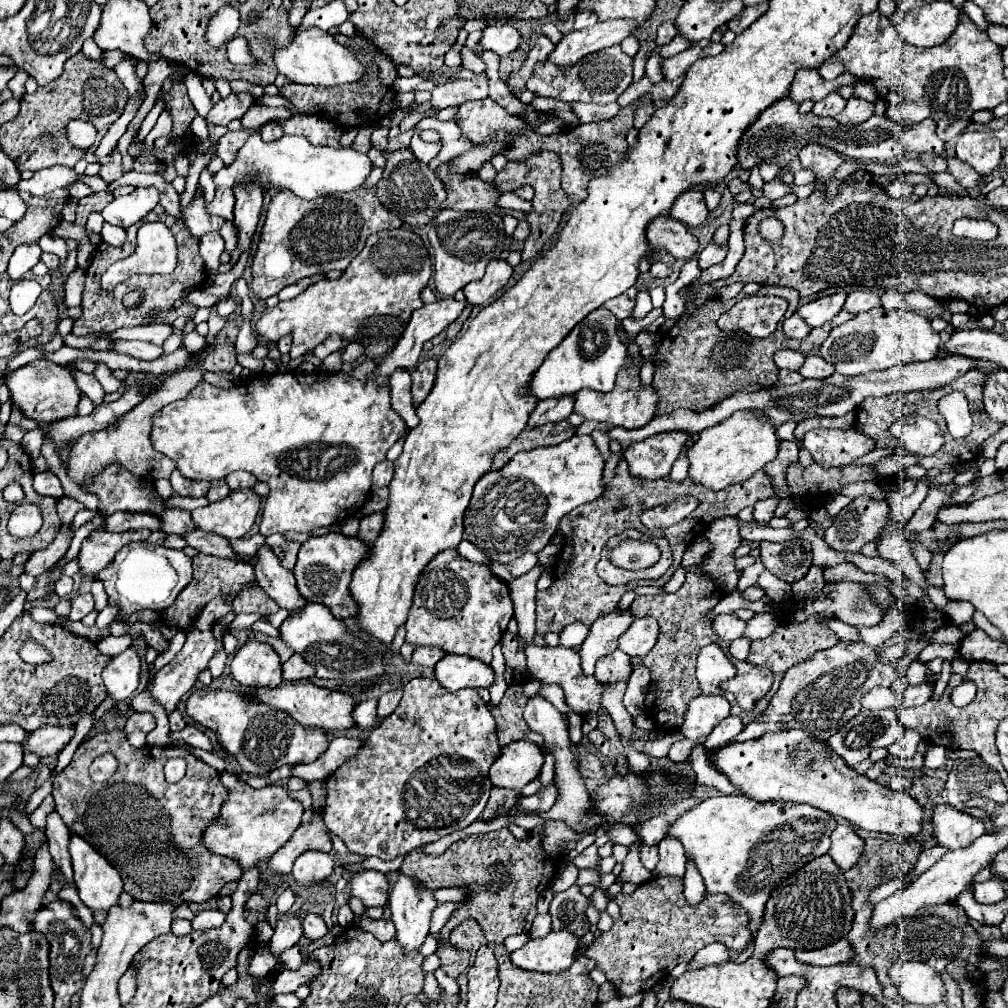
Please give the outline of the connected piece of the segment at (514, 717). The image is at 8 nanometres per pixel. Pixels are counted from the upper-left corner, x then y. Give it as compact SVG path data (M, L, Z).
M514 683L506 689L504 697L502 697L502 703L500 707L492 707L490 705L490 713L494 715L496 723L498 723L498 739L500 739L500 745L508 745L508 743L514 743L514 741L520 741L520 739L528 739L536 745L542 747L544 739L540 733L534 733L526 723L524 723L524 705L526 705L526 695L522 691L522 683Z

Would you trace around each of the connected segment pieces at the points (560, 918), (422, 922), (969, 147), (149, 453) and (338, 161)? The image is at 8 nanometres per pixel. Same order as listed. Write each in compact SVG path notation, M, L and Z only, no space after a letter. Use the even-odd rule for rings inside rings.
M570 887L564 893L554 895L550 903L550 915L552 915L552 929L566 929L572 931L572 935L582 937L590 931L590 921L586 917L588 899L580 893L580 887Z
M400 873L390 891L392 923L396 925L396 941L408 951L418 949L428 937L430 917L436 909L434 891L416 883L410 875Z
M966 131L956 143L956 157L984 177L998 167L1002 159L1002 147L996 135L990 131Z
M224 341L212 347L210 355L204 357L204 361L194 367L194 369L182 369L176 371L172 375L166 377L166 381L162 383L162 389L158 389L156 393L148 395L140 405L136 405L130 413L122 415L112 427L102 429L102 431L94 431L94 433L86 433L82 435L72 453L70 453L70 465L68 465L68 477L78 483L78 485L88 485L90 479L94 475L98 475L104 467L108 467L108 463L118 463L122 467L126 467L130 473L138 475L138 477L152 477L152 479L170 479L170 473L174 471L176 463L172 459L168 459L166 455L158 453L152 447L150 441L150 427L152 427L152 415L158 413L164 405L182 399L184 395L188 395L188 391L192 391L192 387L196 387L196 383L202 381L202 375L206 371L212 373L228 373L232 371L232 367L236 365L236 347L232 341Z
M258 129L246 139L244 147L238 151L236 161L230 167L220 169L214 175L216 187L234 187L244 181L270 183L276 189L288 189L302 199L316 199L328 193L358 189L372 171L372 161L368 155L354 151L352 147L316 147L304 137L284 135L276 143L264 143Z

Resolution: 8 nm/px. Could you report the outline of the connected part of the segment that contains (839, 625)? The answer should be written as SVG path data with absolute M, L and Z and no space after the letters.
M828 619L826 625L828 625L836 635L838 635L840 641L852 643L852 641L858 641L858 639L860 639L860 635L858 635L858 631L856 631L854 627L850 627L850 625L846 625L846 623L838 621L838 619Z

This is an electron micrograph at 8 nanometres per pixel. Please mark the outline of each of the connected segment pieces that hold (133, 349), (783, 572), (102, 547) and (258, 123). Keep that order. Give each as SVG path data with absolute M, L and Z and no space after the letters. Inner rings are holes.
M114 341L114 351L116 353L126 353L132 355L136 359L156 359L160 355L164 355L164 347L162 345L154 345L154 343L146 343L146 341Z
M804 539L786 543L760 543L760 561L778 579L788 585L800 581L812 565L812 545Z
M136 529L136 531L124 531L124 533L106 533L106 531L92 531L88 539L84 539L80 549L80 569L82 573L96 575L102 571L108 563L112 563L116 551L120 547L134 543L134 541L146 541L150 537L150 529Z
M254 103L248 109L248 115L242 117L242 129L256 129L270 123L272 119L288 119L290 115L292 113L284 107L264 107L264 105Z

